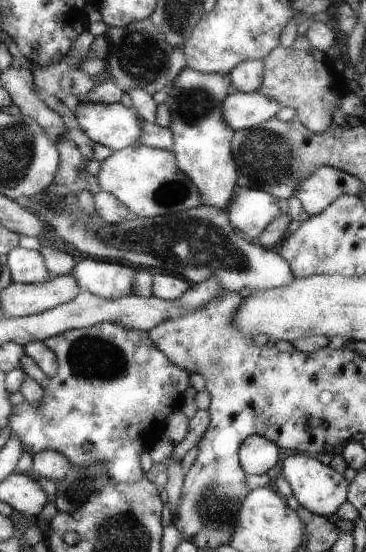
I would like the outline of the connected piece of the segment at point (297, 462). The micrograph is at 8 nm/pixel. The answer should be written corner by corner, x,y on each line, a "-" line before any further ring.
304,453
290,455
283,462
280,475
290,484
299,506
312,514
328,518
336,514
336,510
346,502
346,486
348,486
346,478
333,467
322,464
316,456
308,458

